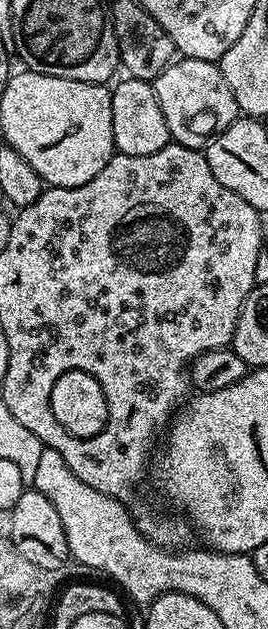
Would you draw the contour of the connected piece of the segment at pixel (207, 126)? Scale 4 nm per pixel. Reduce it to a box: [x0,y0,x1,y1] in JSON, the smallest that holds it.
[151,57,239,150]

